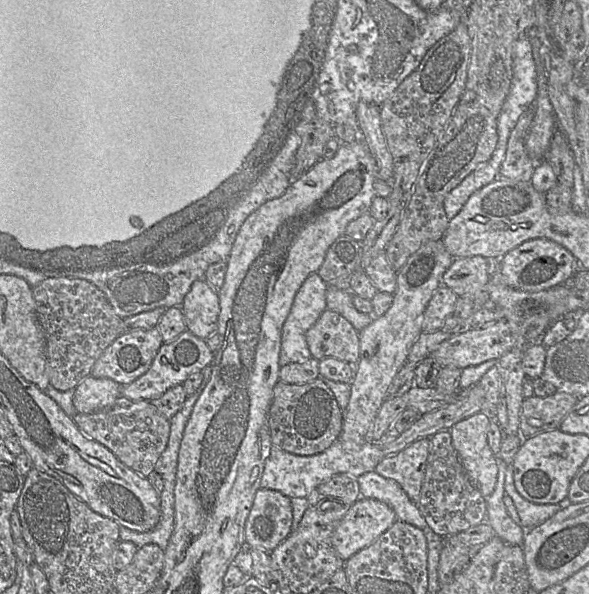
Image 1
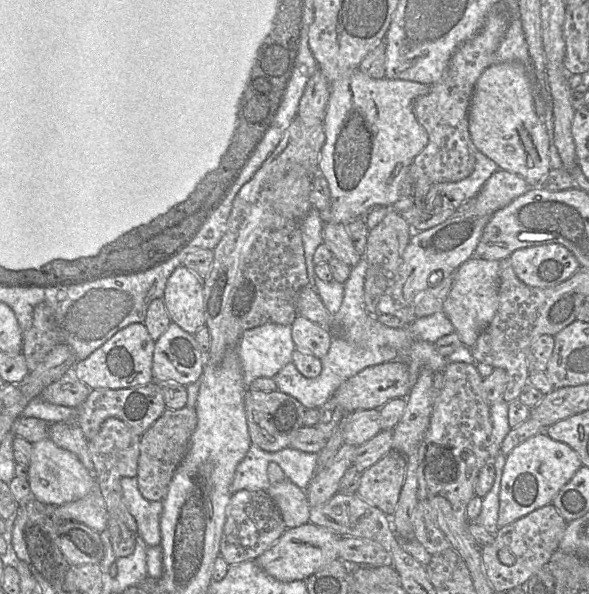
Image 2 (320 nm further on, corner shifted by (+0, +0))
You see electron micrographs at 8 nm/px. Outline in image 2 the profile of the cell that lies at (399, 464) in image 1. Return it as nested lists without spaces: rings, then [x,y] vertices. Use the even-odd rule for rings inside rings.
[[[391,450],[362,473],[357,494],[391,517],[396,510],[406,472],[407,457]]]

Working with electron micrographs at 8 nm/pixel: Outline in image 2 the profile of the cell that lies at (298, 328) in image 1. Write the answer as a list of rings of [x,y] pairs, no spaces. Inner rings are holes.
[[[266,323],[243,332],[237,350],[247,390],[255,379],[272,378],[292,362],[296,347],[291,330],[289,325]]]

